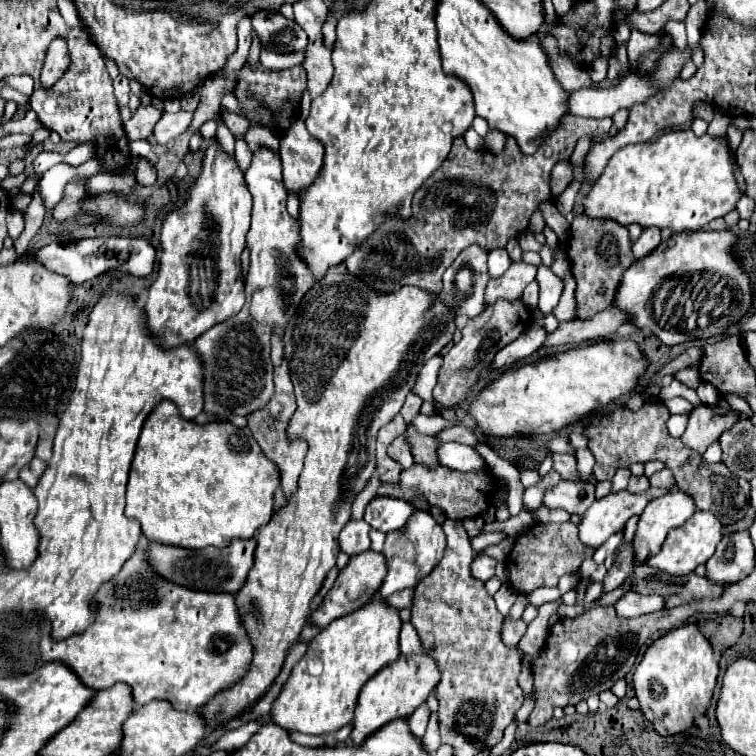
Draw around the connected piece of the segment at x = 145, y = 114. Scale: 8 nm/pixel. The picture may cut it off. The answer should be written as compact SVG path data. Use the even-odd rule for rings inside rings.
M152 105L140 106L128 120L128 127L124 127L126 133L128 133L128 139L130 141L148 139L160 117L162 117L160 109L156 109Z

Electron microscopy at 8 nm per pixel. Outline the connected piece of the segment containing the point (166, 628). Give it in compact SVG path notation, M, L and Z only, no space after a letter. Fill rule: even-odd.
M136 551L124 563L122 571L114 579L104 583L96 599L100 599L100 615L96 623L88 627L88 631L72 635L72 639L56 643L48 637L48 623L40 625L42 661L68 663L88 687L106 689L112 687L116 681L124 681L132 687L136 705L146 705L152 699L168 699L180 709L196 711L220 691L234 687L248 673L254 647L244 627L240 607L236 605L236 595L232 593L192 591L176 587L172 583L164 583L164 579L152 575L152 571L144 567L144 555Z

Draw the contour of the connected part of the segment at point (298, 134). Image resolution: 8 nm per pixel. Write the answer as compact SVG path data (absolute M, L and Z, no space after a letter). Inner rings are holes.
M296 119L290 129L282 135L280 141L280 157L284 167L284 185L286 191L298 193L300 187L312 183L316 171L322 167L324 147L316 141L302 119Z

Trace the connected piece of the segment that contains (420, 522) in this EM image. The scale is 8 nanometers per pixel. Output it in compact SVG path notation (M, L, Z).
M416 511L416 515L412 515L402 529L392 531L392 533L386 535L382 555L386 557L388 573L384 577L380 593L384 597L388 597L388 595L392 595L392 593L396 593L400 589L416 587L416 583L420 583L420 579L424 575L428 575L432 571L432 567L436 567L436 563L440 563L440 559L444 555L444 547L446 547L444 531L434 521L430 511Z

